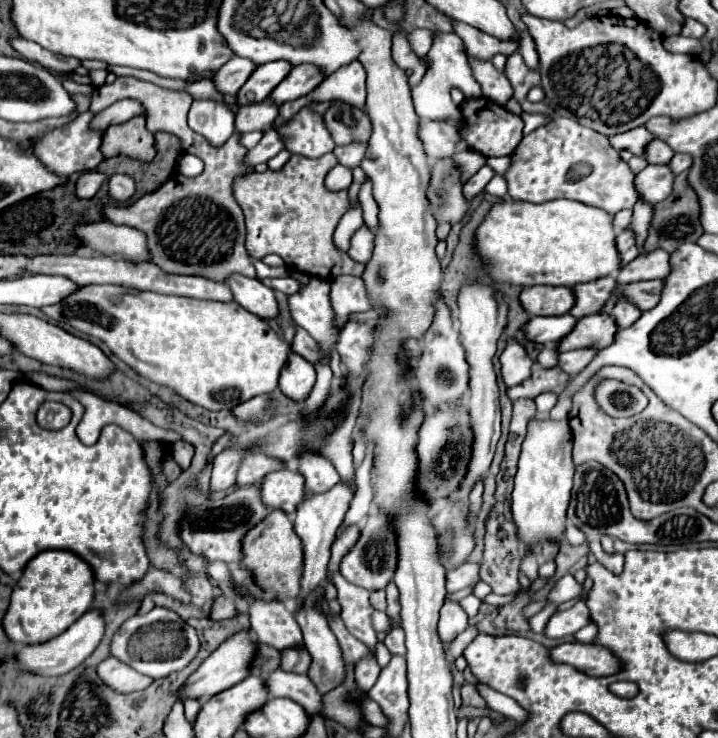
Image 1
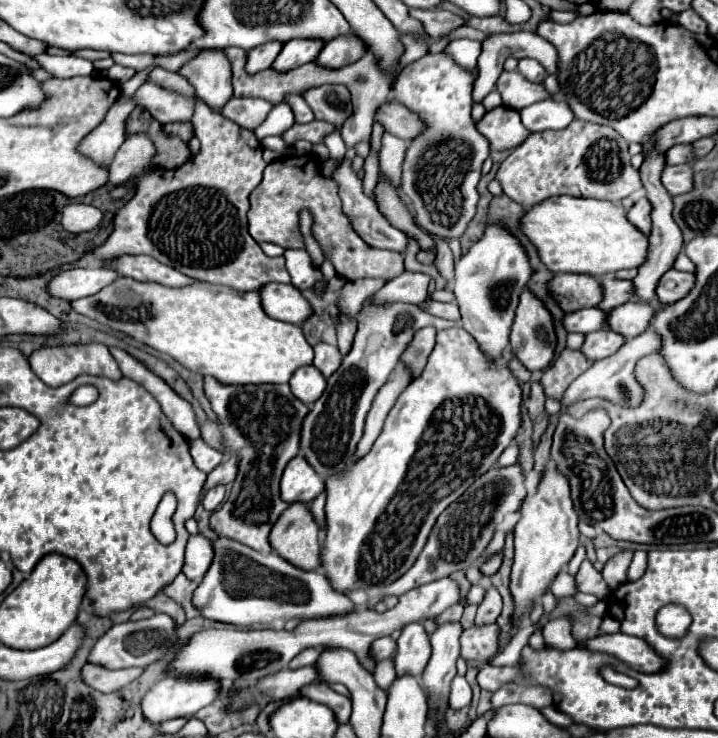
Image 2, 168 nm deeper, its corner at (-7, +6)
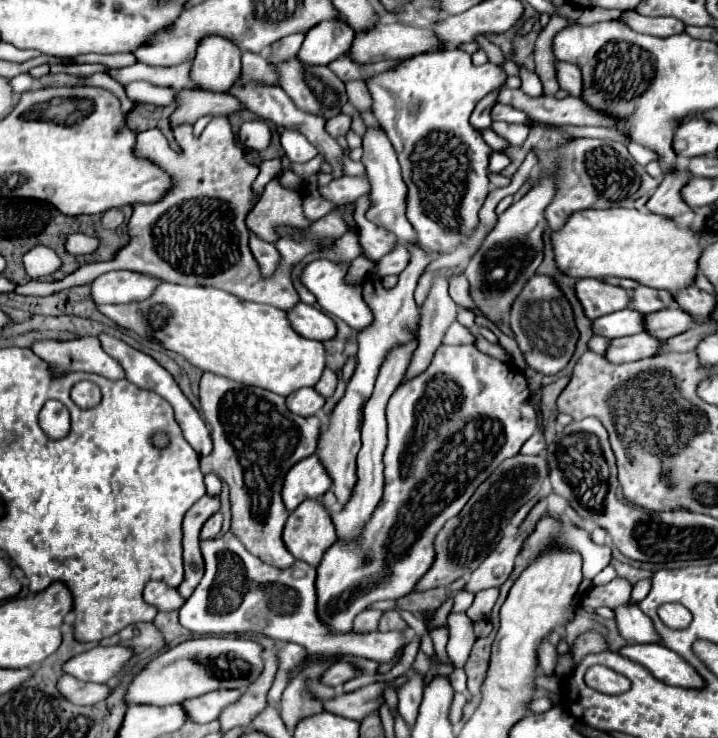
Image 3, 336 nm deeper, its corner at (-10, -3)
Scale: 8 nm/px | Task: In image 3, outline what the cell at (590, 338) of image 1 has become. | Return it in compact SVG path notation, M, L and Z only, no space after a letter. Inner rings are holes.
M672 306L654 314L646 314L646 332L660 340L668 340L672 336L686 332L694 324L694 320L696 318L684 312L682 308Z

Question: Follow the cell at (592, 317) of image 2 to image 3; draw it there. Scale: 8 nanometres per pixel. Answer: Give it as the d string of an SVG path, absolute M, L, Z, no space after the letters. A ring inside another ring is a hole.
M632 308L620 310L620 312L612 312L606 314L598 320L594 320L594 334L606 336L606 338L618 338L618 336L630 336L630 334L638 334L644 330L644 314Z

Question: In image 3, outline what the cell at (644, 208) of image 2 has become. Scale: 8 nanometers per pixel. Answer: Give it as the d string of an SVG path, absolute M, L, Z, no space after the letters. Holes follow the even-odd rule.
M668 170L664 180L660 182L656 194L648 200L646 208L654 214L662 216L678 216L684 212L690 212L692 208L682 200L682 184L690 182L690 172L684 170Z

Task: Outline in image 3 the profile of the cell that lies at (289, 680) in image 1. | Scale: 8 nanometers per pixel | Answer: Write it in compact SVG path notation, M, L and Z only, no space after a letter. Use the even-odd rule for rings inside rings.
M402 674L394 680L388 680L388 682L374 682L364 688L358 688L354 692L340 694L332 700L326 700L324 708L332 714L338 714L338 716L344 716L350 720L362 720L368 716L368 712L380 710L380 706L384 704L384 690L386 688L398 690L400 684L406 684L406 674Z

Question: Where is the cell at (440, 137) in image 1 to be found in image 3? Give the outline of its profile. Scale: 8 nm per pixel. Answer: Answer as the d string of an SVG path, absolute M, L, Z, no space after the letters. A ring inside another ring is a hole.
M352 80L350 84L346 84L346 94L348 94L348 102L356 108L356 110L370 110L370 92L364 84L364 80Z

